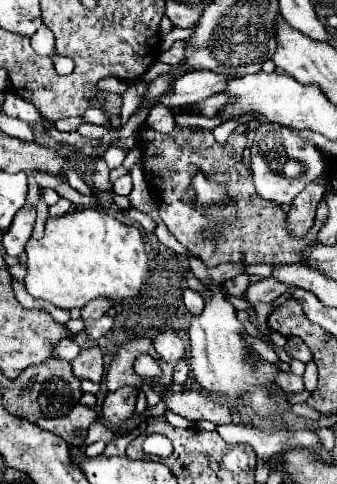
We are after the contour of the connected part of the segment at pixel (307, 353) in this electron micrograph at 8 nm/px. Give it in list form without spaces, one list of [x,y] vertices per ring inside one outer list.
[[[288,337],[288,343],[286,343],[284,349],[292,359],[300,359],[302,363],[312,361],[312,351],[308,349],[308,345],[300,337]]]

